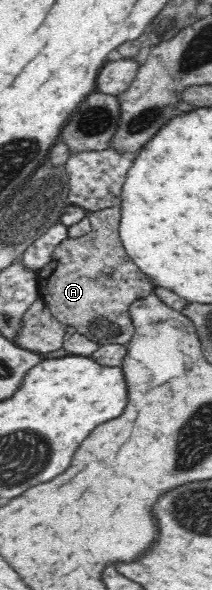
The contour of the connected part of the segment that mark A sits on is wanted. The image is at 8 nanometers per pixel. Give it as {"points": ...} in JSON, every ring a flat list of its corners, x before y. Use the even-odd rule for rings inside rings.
{"points":[[113,205,109,208,97,209,95,212,87,211,87,215,91,217,92,230,89,234,71,240,67,238,55,248,53,252,53,260,41,268,36,273,37,282,39,285,40,298,51,309,53,316,61,321,66,326,74,326,76,332,79,332,89,338,91,341,96,342,99,346,108,344,127,344,134,335,134,326,131,322,128,308,135,300,139,298,154,294,153,284,147,280,147,276,143,271,132,261,132,258,127,254,125,247,119,235,119,219,120,207],[107,268,111,270,121,270,127,274,131,274,129,280,119,280,117,282,117,292,105,292,103,282,97,282]]}

